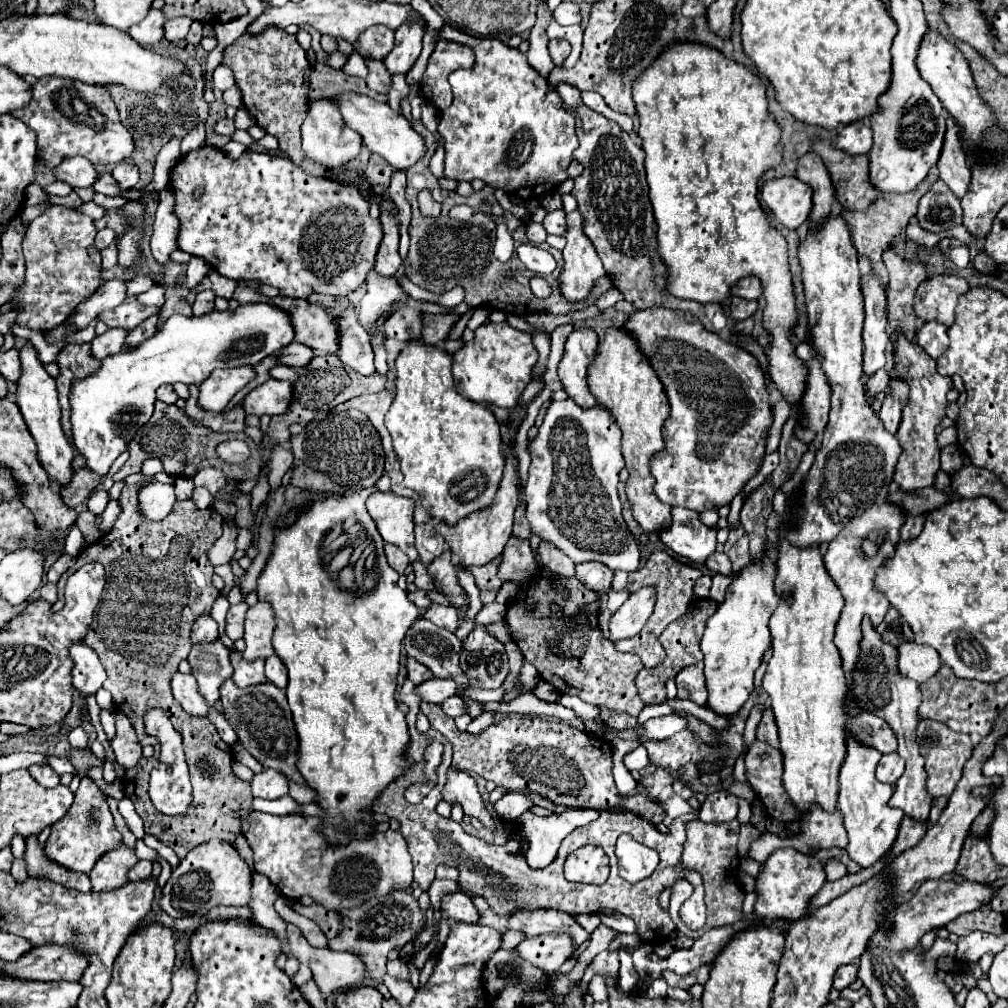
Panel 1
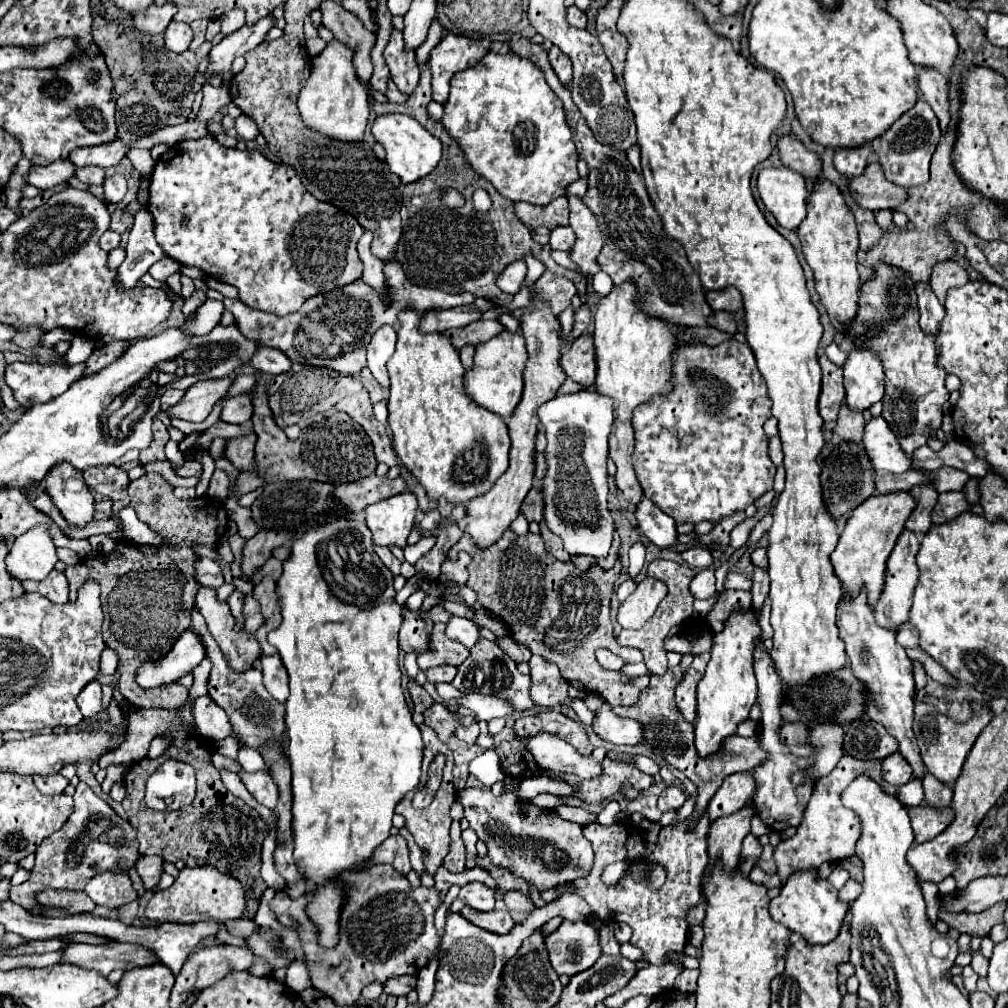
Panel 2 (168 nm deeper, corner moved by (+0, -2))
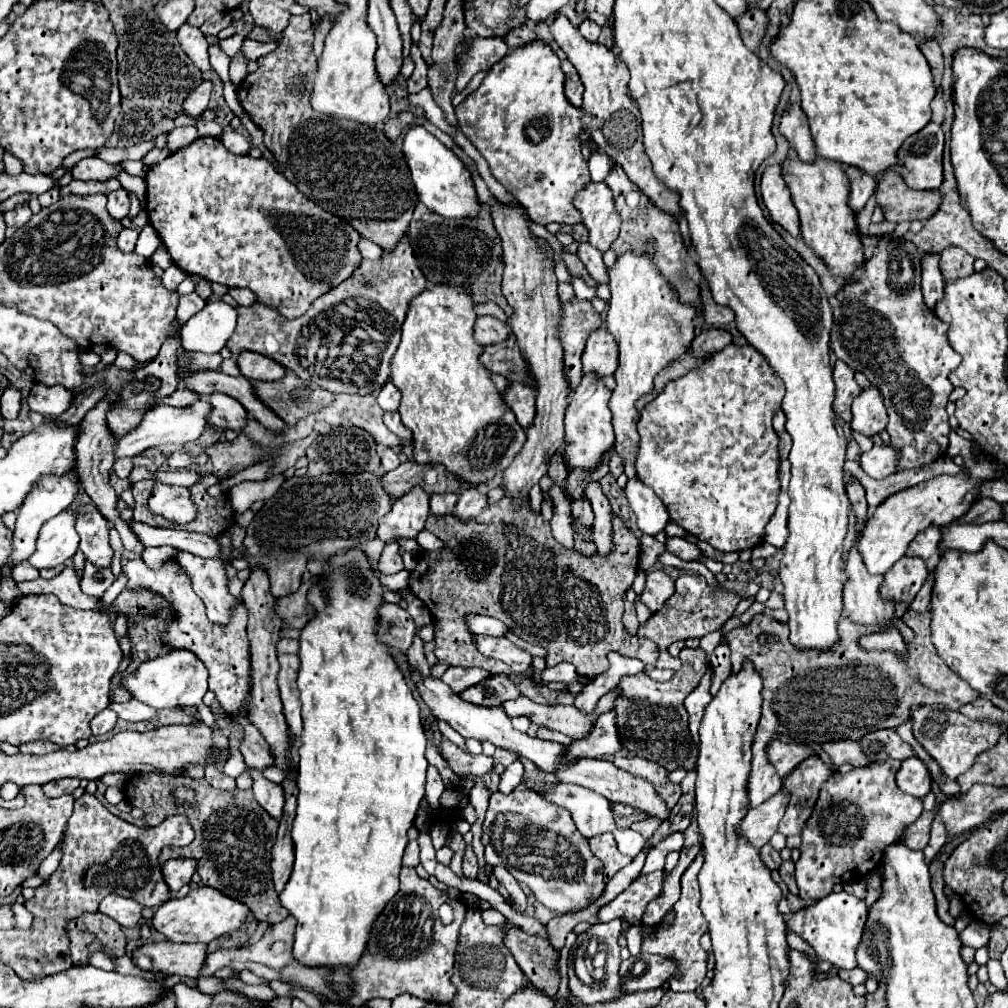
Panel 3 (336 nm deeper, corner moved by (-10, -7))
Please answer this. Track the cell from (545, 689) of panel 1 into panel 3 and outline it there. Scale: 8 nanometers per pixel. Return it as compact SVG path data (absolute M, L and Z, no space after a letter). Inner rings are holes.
M496 674L488 678L488 682L480 682L480 686L472 686L472 690L464 690L460 694L460 698L476 706L502 706L506 700L518 696L518 686L506 674Z

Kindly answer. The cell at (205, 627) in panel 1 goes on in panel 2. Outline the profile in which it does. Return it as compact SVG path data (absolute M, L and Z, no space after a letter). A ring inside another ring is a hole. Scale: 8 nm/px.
M186 631L182 633L182 637L178 637L178 641L166 657L142 663L136 681L142 687L158 687L164 683L172 683L184 673L190 673L204 657L206 647L202 639L194 631Z

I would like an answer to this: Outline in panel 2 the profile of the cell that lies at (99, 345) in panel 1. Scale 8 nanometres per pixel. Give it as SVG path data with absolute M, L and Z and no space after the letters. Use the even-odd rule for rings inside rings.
M10 363L6 367L6 383L10 385L10 389L14 391L14 399L22 405L22 407L32 407L36 403L42 401L50 401L50 397L56 397L58 393L64 393L70 383L78 381L78 377L82 377L86 369L86 363L78 363L72 365L68 369L64 369L64 365L40 365L40 363Z

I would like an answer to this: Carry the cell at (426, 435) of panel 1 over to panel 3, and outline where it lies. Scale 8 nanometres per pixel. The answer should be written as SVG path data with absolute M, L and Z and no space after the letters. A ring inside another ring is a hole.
M436 284L410 300L402 324L402 340L392 358L392 384L396 384L402 394L400 416L404 426L414 434L414 460L420 464L444 464L456 476L472 484L490 482L496 472L504 472L526 438L516 416L504 402L504 396L490 380L490 372L480 362L484 346L474 340L476 318L472 296L464 286Z

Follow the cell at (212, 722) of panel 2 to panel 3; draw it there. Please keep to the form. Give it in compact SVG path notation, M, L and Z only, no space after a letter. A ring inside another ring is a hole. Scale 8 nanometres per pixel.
M246 722L244 730L246 730L246 736L244 736L244 742L242 742L244 762L254 770L264 770L268 766L274 766L272 748L266 744L266 740L258 732L258 728L252 726L250 722Z

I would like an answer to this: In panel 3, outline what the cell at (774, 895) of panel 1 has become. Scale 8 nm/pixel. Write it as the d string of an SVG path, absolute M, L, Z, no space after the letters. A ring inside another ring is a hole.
M832 892L828 898L822 898L816 906L810 906L792 914L786 920L786 924L798 936L802 936L822 960L828 960L838 968L852 970L858 966L856 948L862 940L866 918L868 918L868 906L864 904L864 900L854 898L852 894L846 894L846 892L838 892L838 894Z

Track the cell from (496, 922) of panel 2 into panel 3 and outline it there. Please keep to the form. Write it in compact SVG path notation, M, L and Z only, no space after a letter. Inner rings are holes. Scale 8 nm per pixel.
M512 924L504 944L520 964L530 984L546 992L550 998L558 1000L556 996L560 986L560 970L558 970L560 954L542 938L532 938L522 930L516 930Z

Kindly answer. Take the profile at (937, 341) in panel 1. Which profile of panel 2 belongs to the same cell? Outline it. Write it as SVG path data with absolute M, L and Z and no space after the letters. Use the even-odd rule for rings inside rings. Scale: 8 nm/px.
M918 283L916 285L918 293L918 309L920 309L920 327L926 335L938 335L940 323L944 319L944 305L940 305L938 297L934 297L930 285Z

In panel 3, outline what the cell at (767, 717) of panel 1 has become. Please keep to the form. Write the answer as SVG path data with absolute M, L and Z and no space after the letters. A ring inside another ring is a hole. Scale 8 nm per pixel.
M840 740L840 742L826 742L822 750L830 756L832 764L838 768L842 764L852 764L852 766L868 766L870 758L862 752L860 742L854 740Z

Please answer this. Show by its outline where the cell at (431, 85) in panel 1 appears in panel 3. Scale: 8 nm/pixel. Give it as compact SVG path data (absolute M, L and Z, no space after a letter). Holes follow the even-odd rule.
M468 38L468 50L458 58L456 92L462 92L476 72L488 72L500 58L506 56L508 46L504 38Z

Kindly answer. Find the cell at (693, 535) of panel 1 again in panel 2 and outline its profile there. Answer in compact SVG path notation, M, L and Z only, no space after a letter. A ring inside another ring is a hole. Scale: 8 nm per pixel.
M646 497L636 507L636 519L642 533L660 549L678 545L678 531L676 521L668 517L664 511L660 511L654 503L650 503Z

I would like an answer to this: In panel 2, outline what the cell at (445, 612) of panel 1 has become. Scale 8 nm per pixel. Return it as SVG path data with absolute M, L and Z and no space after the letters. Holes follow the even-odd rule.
M452 615L446 623L446 635L450 639L456 639L458 643L462 643L464 647L472 647L478 641L478 627L470 621L470 619L462 619L458 615Z

